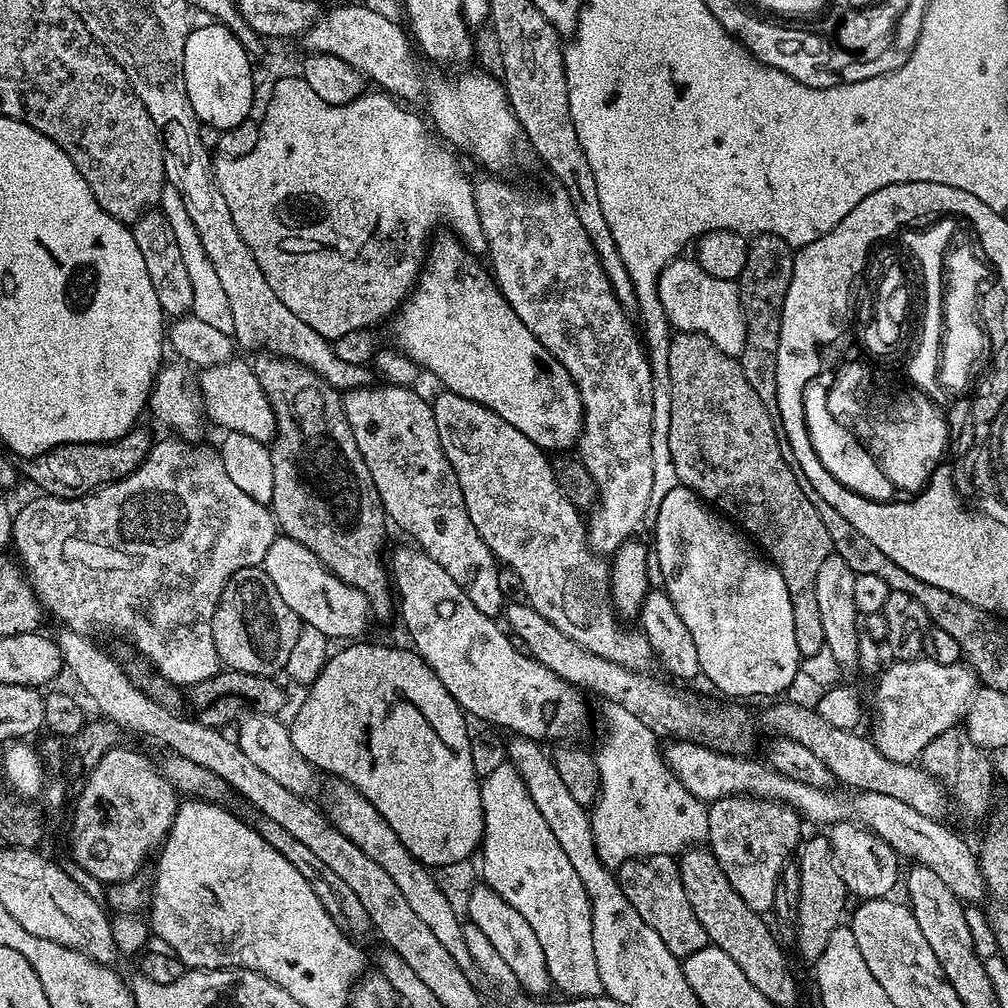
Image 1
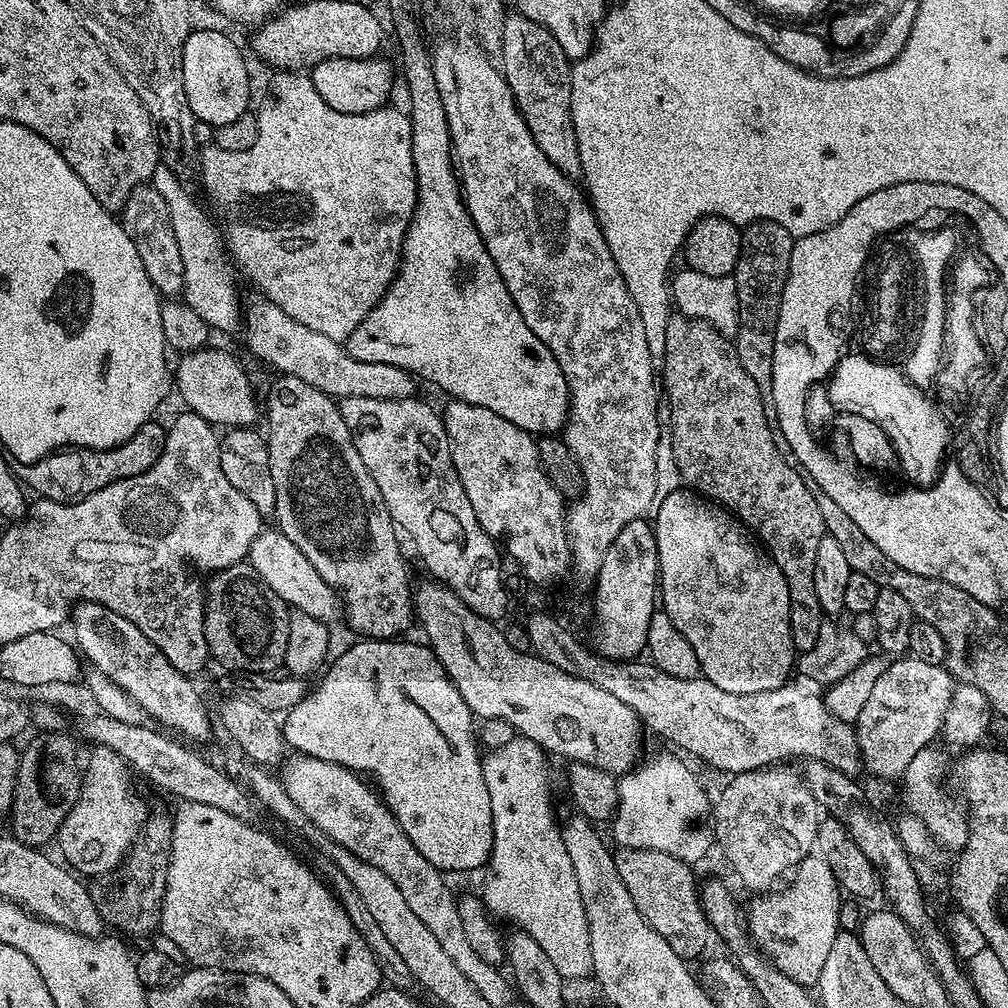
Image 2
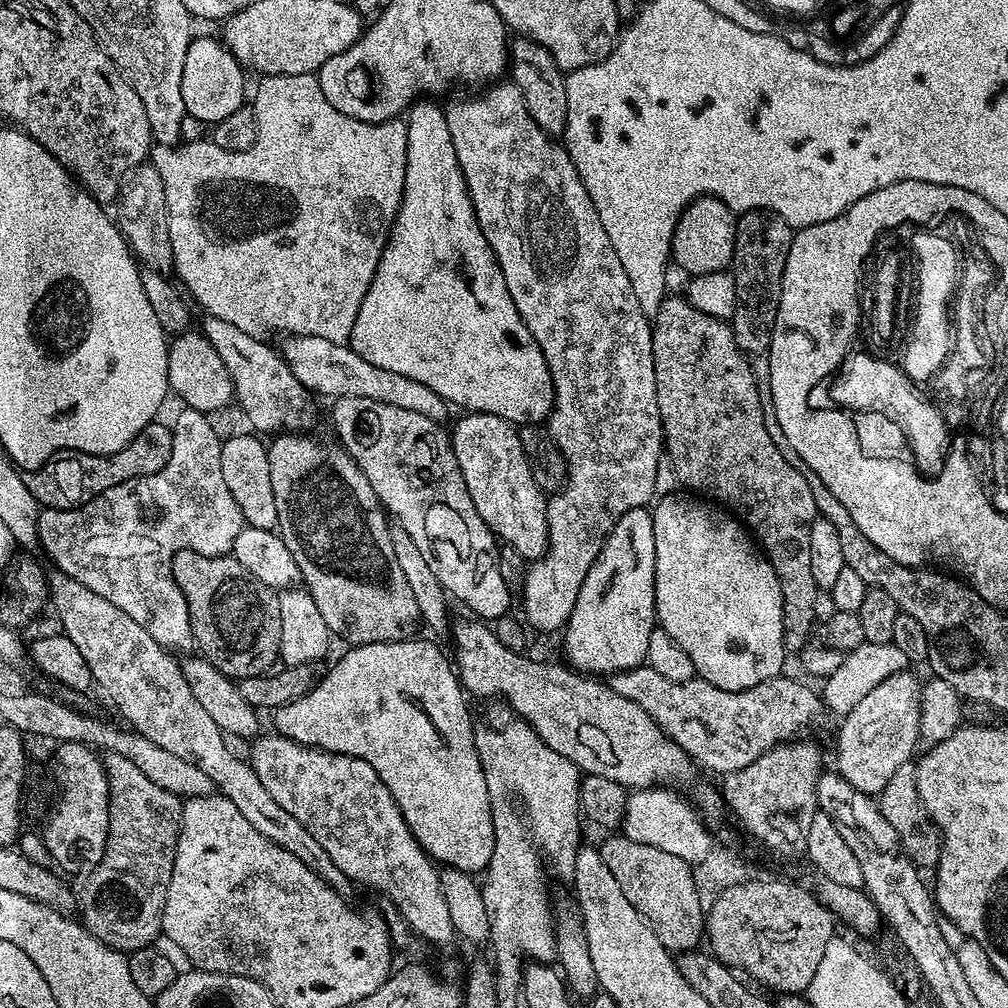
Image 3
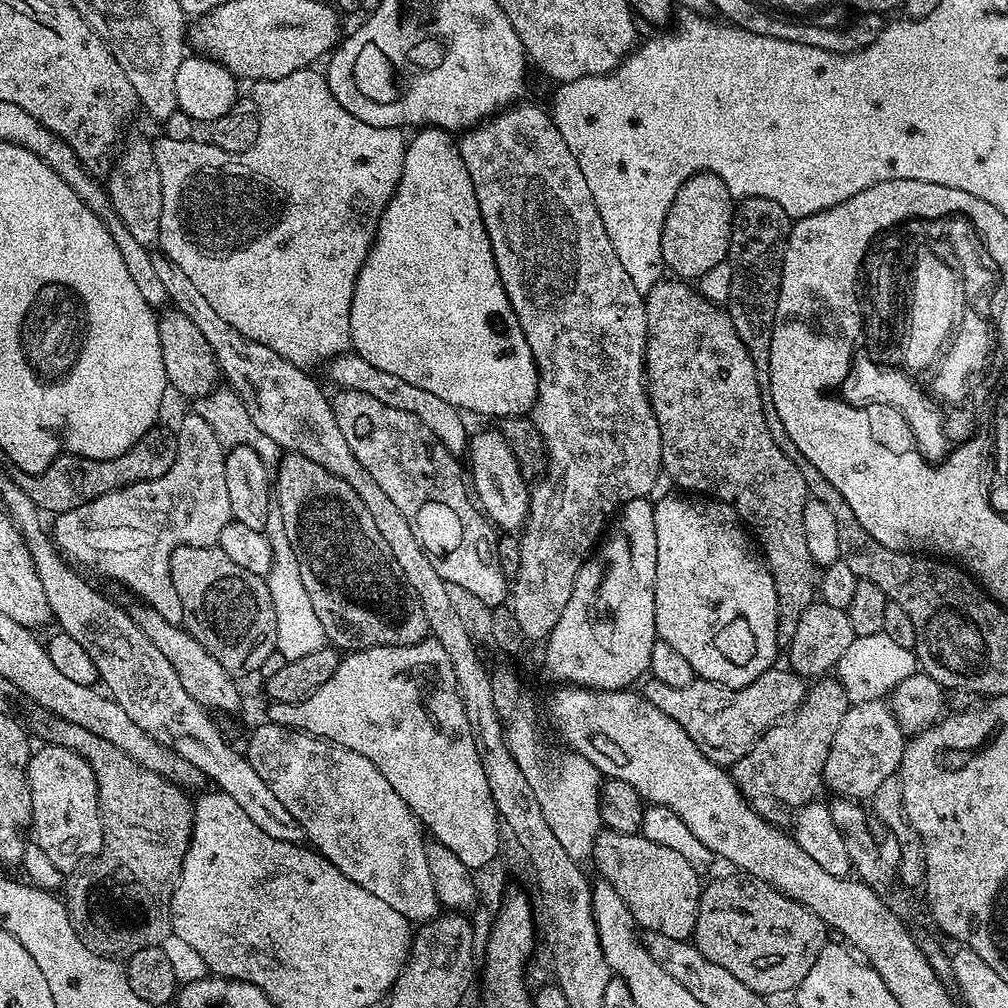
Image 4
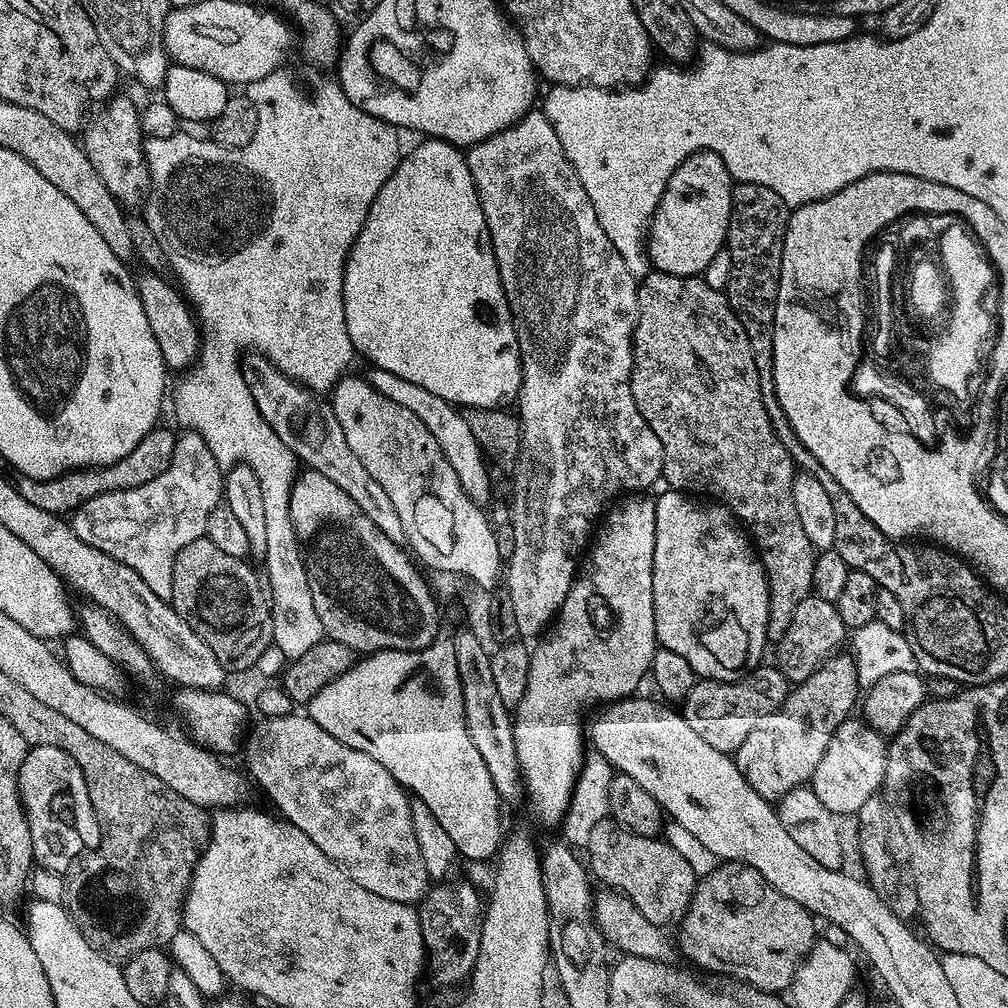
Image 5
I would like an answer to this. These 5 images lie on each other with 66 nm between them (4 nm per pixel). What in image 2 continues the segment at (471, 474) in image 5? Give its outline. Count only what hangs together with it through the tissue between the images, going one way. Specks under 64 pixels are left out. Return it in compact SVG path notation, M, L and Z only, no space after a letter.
M252 294L242 308L242 333L248 348L264 363L277 368L277 373L294 378L302 378L302 382L310 382L318 390L337 401L346 398L386 398L401 400L415 397L418 381L406 370L398 366L390 366L386 362L358 362L358 358L350 358L341 341L326 338L326 334L318 334L318 330L310 330L310 326L302 326L302 322L294 322L286 310L282 310L274 302L270 302L262 294Z

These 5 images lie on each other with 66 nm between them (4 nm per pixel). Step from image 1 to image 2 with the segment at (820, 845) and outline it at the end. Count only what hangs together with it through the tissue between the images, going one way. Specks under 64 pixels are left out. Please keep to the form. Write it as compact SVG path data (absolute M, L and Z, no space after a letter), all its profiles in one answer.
M818 854L806 857L795 869L796 877L789 888L781 892L768 890L763 894L751 897L752 901L746 904L746 923L748 934L752 937L752 943L771 960L786 978L792 978L794 982L805 986L812 986L819 981L822 974L822 966L826 966L826 958L830 954L830 946L834 946L834 938L842 931L840 924L840 896L842 889L840 883L834 878L834 870L830 870L830 864L826 858Z

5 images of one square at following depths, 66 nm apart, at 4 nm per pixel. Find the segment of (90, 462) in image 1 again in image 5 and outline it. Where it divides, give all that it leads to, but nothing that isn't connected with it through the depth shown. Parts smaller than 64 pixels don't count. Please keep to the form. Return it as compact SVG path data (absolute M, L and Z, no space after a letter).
M157 426L149 430L146 438L126 454L126 458L118 458L118 462L98 466L97 468L70 468L61 476L55 476L49 480L35 480L26 474L16 472L14 483L16 489L26 498L26 502L34 502L40 510L55 512L57 514L71 514L82 507L90 498L98 498L102 494L130 490L134 486L146 486L146 482L154 482L166 466L174 458L174 446L176 445L177 433L168 428Z

